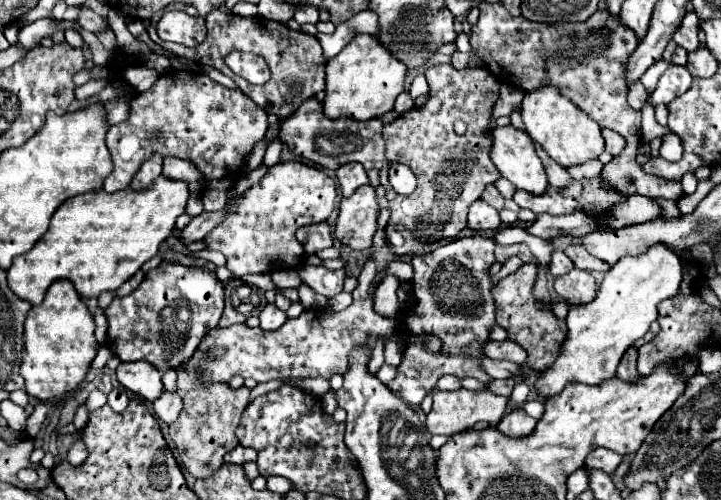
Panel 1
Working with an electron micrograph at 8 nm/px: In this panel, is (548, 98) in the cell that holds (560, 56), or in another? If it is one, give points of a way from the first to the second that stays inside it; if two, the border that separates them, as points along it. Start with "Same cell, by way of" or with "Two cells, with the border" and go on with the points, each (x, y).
Two cells, with the border (526, 92), (543, 88), (546, 85), (555, 85), (555, 88), (558, 88), (559, 92), (567, 97), (567, 100), (572, 100), (583, 112), (586, 112)

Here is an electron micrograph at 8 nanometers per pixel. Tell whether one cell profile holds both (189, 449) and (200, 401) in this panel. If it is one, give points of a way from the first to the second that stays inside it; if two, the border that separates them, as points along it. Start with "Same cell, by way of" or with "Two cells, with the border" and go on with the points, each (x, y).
Same cell, by way of (186, 438)

